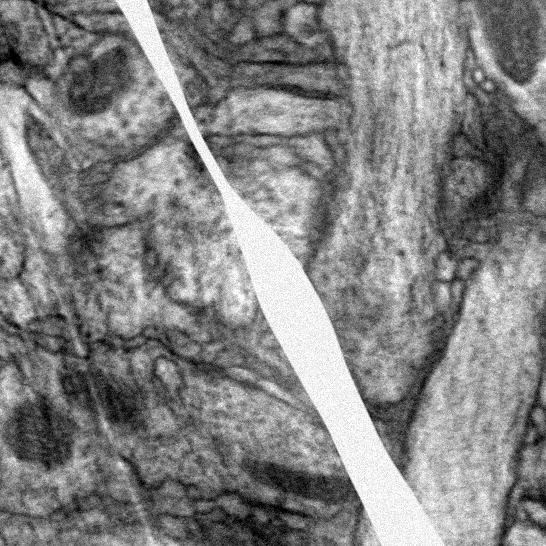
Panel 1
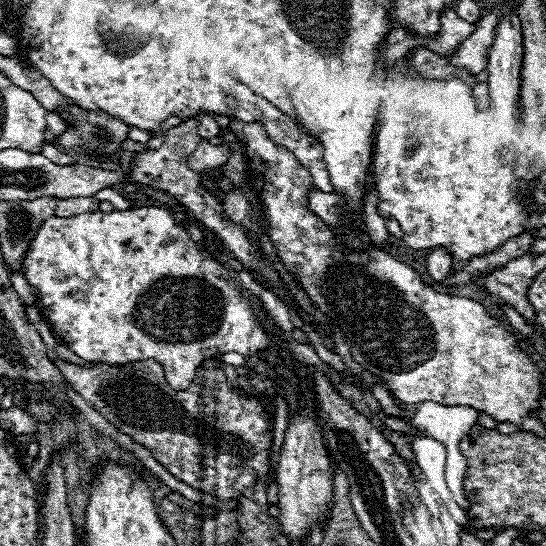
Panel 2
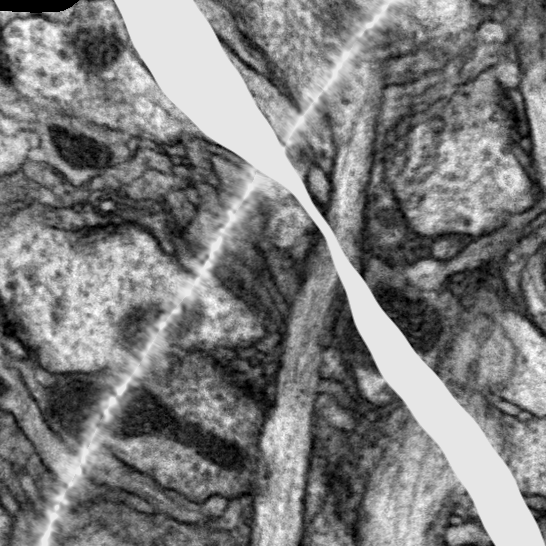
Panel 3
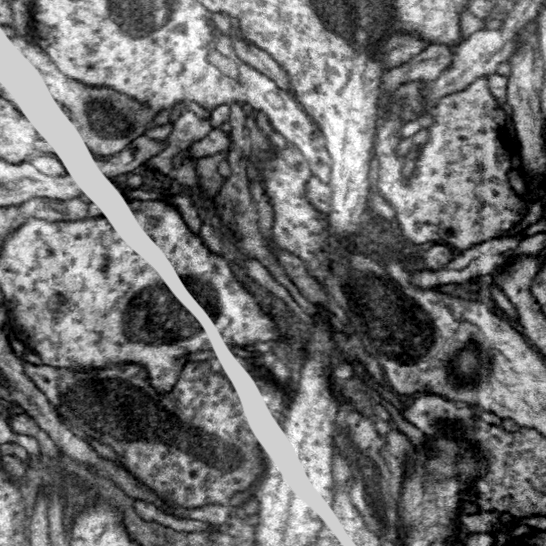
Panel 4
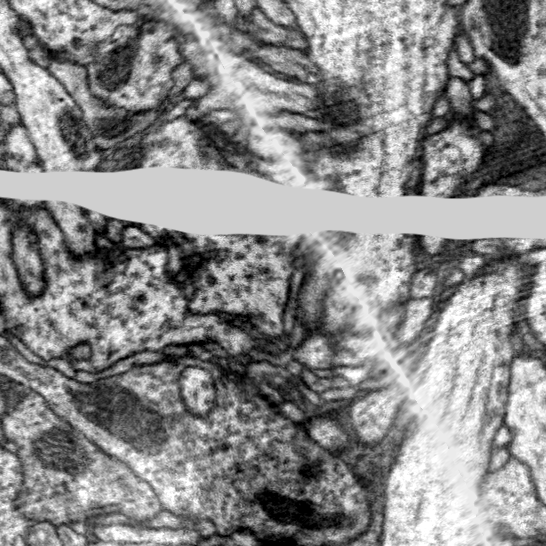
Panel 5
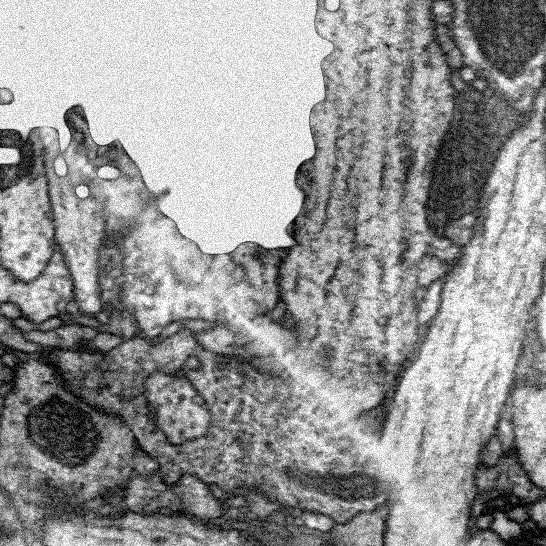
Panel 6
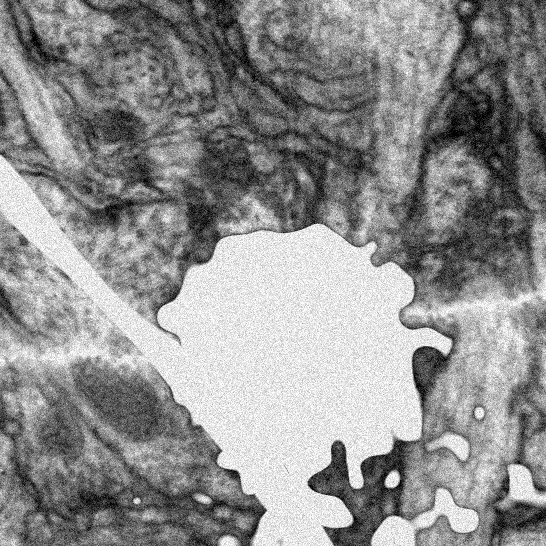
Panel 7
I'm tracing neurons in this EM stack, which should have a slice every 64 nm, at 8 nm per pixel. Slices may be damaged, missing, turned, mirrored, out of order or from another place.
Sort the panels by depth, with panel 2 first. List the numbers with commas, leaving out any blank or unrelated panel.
2, 4, 3, 7, 5, 1, 6

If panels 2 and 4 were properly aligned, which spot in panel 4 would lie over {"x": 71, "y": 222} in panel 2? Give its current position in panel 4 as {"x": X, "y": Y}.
{"x": 53, "y": 227}

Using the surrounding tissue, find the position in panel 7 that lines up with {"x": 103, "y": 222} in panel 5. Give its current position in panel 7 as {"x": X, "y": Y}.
{"x": 108, "y": 181}

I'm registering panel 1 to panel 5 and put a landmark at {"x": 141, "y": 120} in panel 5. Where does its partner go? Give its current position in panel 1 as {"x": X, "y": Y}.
{"x": 124, "y": 145}

